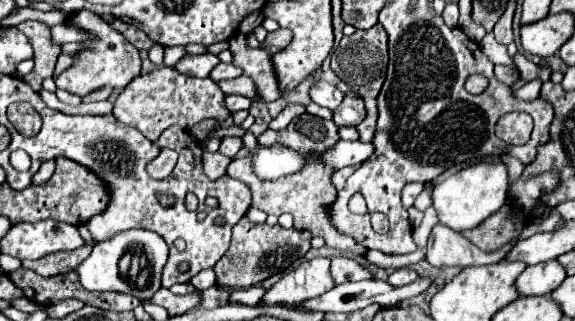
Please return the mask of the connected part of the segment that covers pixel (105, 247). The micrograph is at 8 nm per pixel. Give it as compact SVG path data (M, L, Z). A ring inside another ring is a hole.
M127 229L103 243L97 243L93 253L75 269L75 273L81 277L81 285L87 291L129 293L139 301L147 301L161 289L161 271L167 257L169 247L161 235L149 229ZM121 261L127 261L129 265L119 265Z

